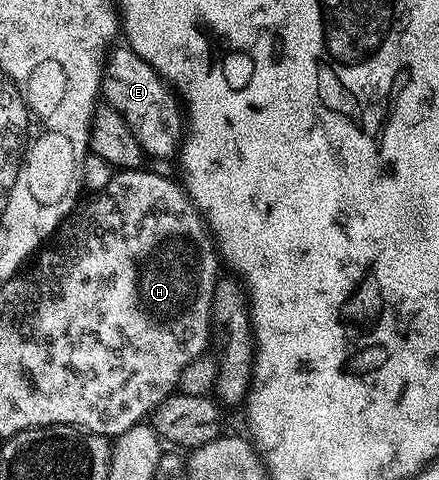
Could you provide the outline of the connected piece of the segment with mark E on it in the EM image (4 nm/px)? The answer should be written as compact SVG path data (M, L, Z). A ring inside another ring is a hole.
M128 47L116 49L108 54L103 75L104 104L110 105L112 109L119 111L119 115L123 115L135 139L139 139L139 147L145 152L146 158L176 158L187 129L187 117L178 94L135 50Z

